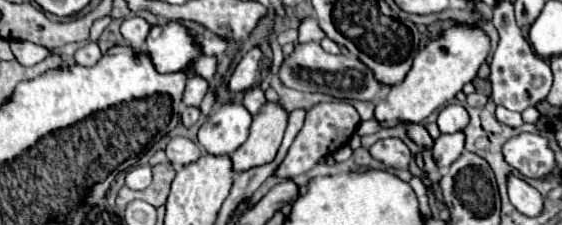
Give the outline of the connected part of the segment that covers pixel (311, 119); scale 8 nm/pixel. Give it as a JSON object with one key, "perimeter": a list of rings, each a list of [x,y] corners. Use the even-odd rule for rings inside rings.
{"perimeter":[[[332,101],[332,103],[318,103],[316,107],[312,107],[306,113],[306,121],[304,127],[300,129],[300,133],[296,135],[288,155],[284,157],[284,161],[278,167],[278,175],[280,177],[296,177],[300,173],[310,171],[322,157],[338,151],[342,145],[346,145],[346,141],[350,139],[350,135],[356,131],[360,123],[360,115],[358,111],[346,103],[346,101]]]}

